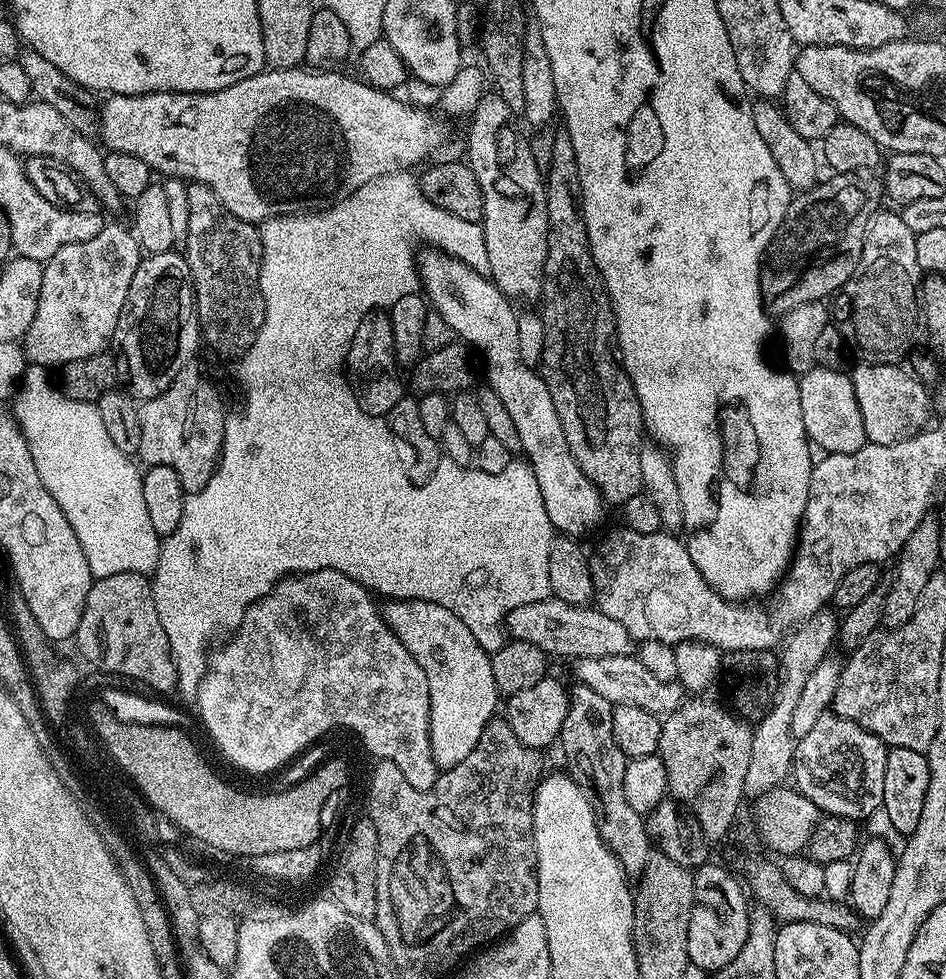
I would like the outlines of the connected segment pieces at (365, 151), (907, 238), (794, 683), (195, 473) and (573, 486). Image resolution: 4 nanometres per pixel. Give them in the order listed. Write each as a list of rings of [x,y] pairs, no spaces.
[[[301,66],[298,68],[270,68],[265,67],[263,72],[254,74],[250,78],[242,78],[242,82],[234,82],[234,86],[226,86],[217,92],[147,92],[141,96],[114,96],[109,95],[108,100],[99,105],[98,108],[98,136],[102,141],[103,147],[111,151],[122,151],[123,154],[134,154],[137,158],[142,158],[146,162],[146,166],[151,168],[153,173],[161,172],[161,177],[175,178],[193,184],[205,184],[207,188],[212,188],[214,194],[222,202],[222,206],[226,206],[226,210],[230,210],[230,214],[234,214],[243,220],[249,220],[254,225],[259,225],[261,222],[272,219],[273,216],[298,216],[323,210],[332,207],[333,204],[338,203],[339,200],[345,200],[350,194],[354,194],[354,190],[358,190],[358,186],[366,186],[366,182],[370,182],[374,178],[378,178],[387,172],[399,172],[401,170],[415,169],[415,164],[423,165],[429,159],[428,155],[435,150],[440,144],[440,124],[436,120],[432,120],[432,116],[428,112],[423,112],[420,108],[415,108],[412,104],[403,104],[399,100],[398,95],[391,91],[384,91],[380,88],[374,88],[371,84],[365,82],[363,79],[352,76],[343,76],[343,71],[340,70],[309,70],[307,67]]]
[[[873,211],[868,219],[868,233],[864,236],[864,245],[860,260],[850,279],[836,293],[830,304],[830,316],[834,326],[843,334],[845,345],[860,355],[861,361],[899,365],[912,348],[916,335],[922,332],[922,305],[918,291],[918,277],[921,268],[916,265],[917,233],[906,226],[903,215],[896,212]]]
[[[821,610],[813,614],[809,620],[805,620],[783,641],[784,653],[778,656],[778,677],[780,681],[774,684],[774,691],[770,696],[770,707],[764,716],[755,721],[752,728],[752,749],[750,750],[750,770],[746,770],[745,793],[749,797],[759,798],[765,793],[771,792],[773,788],[779,788],[789,779],[792,771],[792,755],[796,749],[796,740],[792,735],[792,715],[794,706],[798,706],[798,698],[802,695],[802,686],[806,686],[806,678],[814,674],[814,670],[829,655],[832,646],[837,643],[838,616],[835,611]]]
[[[196,366],[186,367],[162,394],[143,401],[139,409],[142,430],[139,459],[144,459],[148,466],[170,466],[178,474],[185,493],[202,490],[220,462],[226,419],[220,392],[212,385],[211,378]]]
[[[435,246],[425,249],[416,257],[423,295],[434,311],[446,318],[453,334],[469,349],[480,351],[488,371],[487,387],[502,398],[502,406],[506,406],[518,430],[518,438],[522,438],[523,459],[534,470],[534,478],[538,478],[538,490],[542,490],[542,502],[546,502],[546,514],[553,529],[566,536],[584,538],[599,522],[606,501],[590,478],[582,474],[578,462],[574,462],[546,382],[533,365],[522,362],[522,353],[518,351],[518,312],[512,309],[515,308],[513,301],[502,295],[488,276],[478,274]]]

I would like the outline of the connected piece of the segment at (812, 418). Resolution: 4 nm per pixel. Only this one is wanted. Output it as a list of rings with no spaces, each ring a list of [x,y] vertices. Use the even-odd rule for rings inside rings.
[[[814,366],[799,377],[799,382],[804,433],[821,453],[854,454],[869,443],[854,382],[847,371]]]

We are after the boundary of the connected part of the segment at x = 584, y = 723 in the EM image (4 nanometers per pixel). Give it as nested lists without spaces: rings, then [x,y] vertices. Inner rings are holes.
[[[579,682],[573,685],[568,693],[569,709],[559,735],[566,750],[567,775],[590,793],[598,834],[602,834],[606,846],[616,855],[625,873],[632,878],[639,877],[650,851],[648,826],[645,817],[630,806],[622,790],[622,777],[626,774],[629,757],[625,756],[618,742],[614,742],[614,705],[587,685]]]

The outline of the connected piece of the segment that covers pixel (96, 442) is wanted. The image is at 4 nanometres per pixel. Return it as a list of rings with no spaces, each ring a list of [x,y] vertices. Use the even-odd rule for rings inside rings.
[[[29,363],[20,379],[11,405],[13,408],[10,408],[26,438],[26,446],[30,446],[30,458],[34,458],[34,466],[38,466],[38,478],[42,478],[46,490],[50,490],[70,526],[74,526],[74,534],[78,534],[78,542],[82,542],[82,554],[86,554],[86,562],[95,579],[127,572],[151,577],[158,566],[162,537],[154,530],[146,514],[146,501],[142,499],[142,472],[139,467],[136,469],[137,461],[114,446],[95,403],[70,399],[54,380],[52,385],[48,372],[45,365]]]

